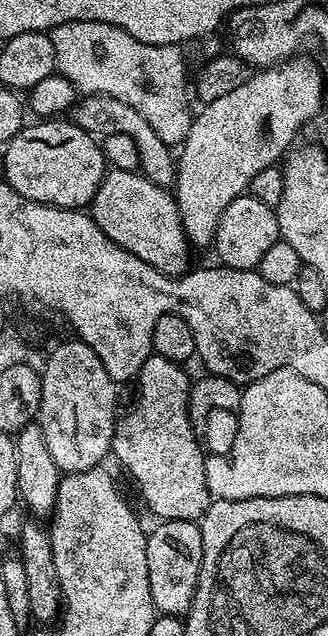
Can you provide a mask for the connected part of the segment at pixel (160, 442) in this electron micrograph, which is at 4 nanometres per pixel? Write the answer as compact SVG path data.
M159 354L148 355L139 365L139 374L135 380L137 400L129 412L122 414L117 420L117 428L113 431L112 458L121 462L121 467L137 482L141 490L141 499L149 506L158 520L174 519L175 521L197 521L208 509L211 496L207 489L207 473L205 472L206 452L202 440L193 430L195 424L189 416L189 388L191 378L180 363L171 361Z

